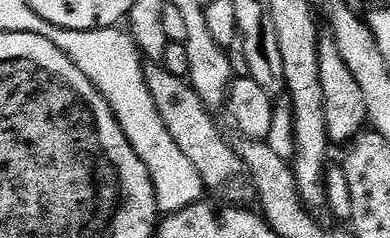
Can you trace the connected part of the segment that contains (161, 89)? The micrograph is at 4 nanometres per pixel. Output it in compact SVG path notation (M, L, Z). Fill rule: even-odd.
M149 61L145 63L145 80L147 81L147 89L151 91L151 101L155 101L155 109L159 109L159 117L163 117L163 125L167 125L167 133L171 133L171 137L175 137L175 145L179 145L179 149L183 149L183 157L187 157L187 161L191 161L191 165L195 165L199 177L204 181L206 188L213 189L217 187L219 194L233 205L241 205L246 201L252 200L255 192L248 182L233 183L240 175L246 174L245 164L241 162L241 157L236 146L225 140L223 132L217 128L217 123L212 119L210 108L199 97L199 93L195 93L195 89L188 81L175 77L175 73L167 73L167 69L162 67L160 62Z

